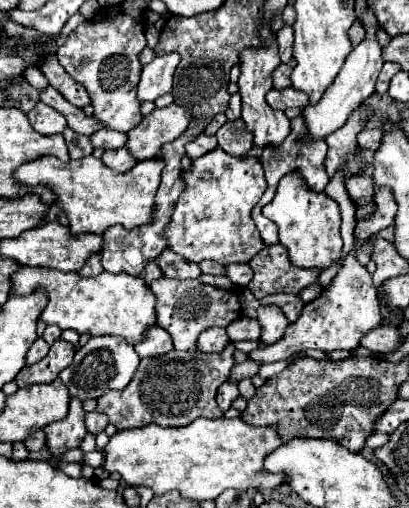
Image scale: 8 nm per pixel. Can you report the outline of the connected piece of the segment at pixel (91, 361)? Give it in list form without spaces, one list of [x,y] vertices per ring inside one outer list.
[[[91,337],[85,347],[75,353],[73,363],[61,371],[61,381],[69,389],[73,397],[97,399],[111,389],[125,389],[133,379],[139,365],[139,355],[135,353],[133,345],[123,341],[121,337]]]

